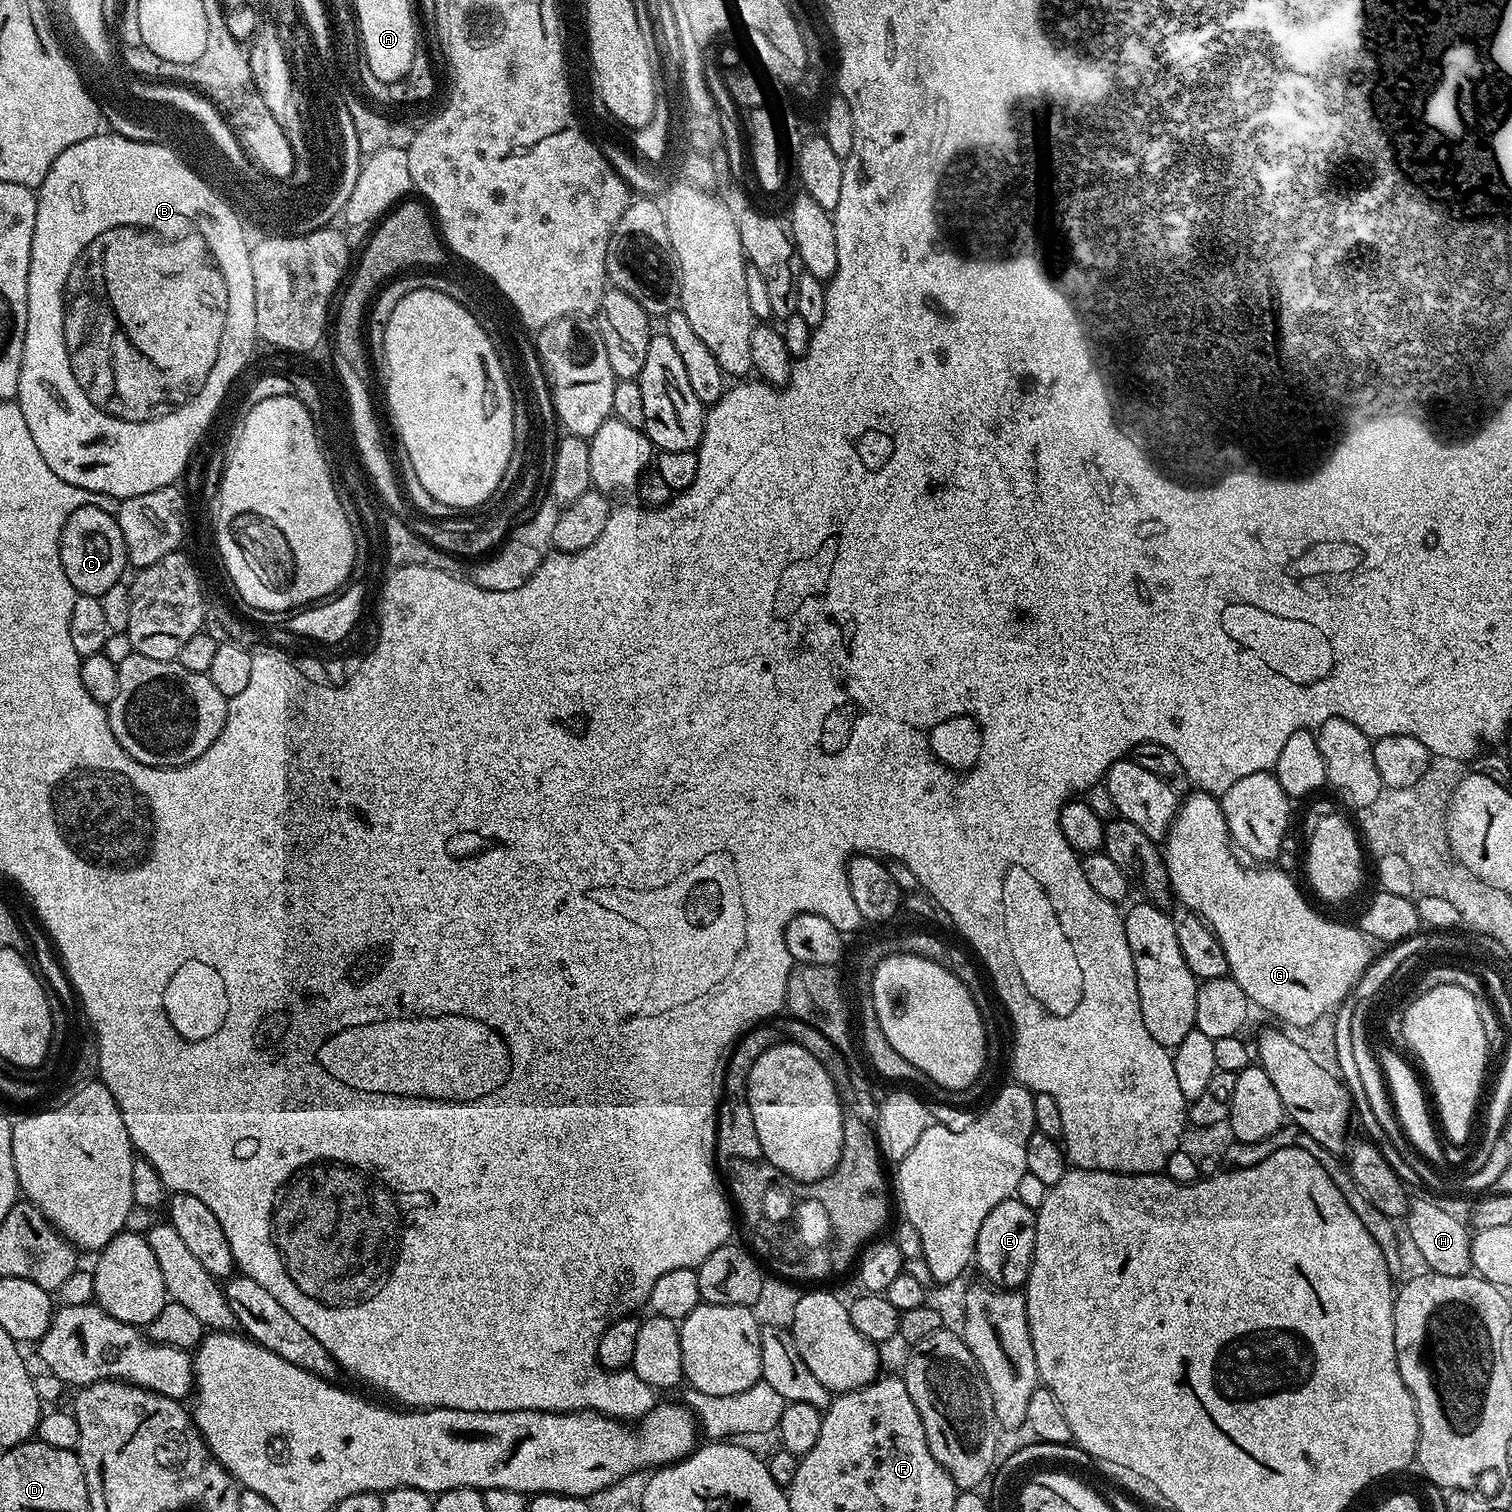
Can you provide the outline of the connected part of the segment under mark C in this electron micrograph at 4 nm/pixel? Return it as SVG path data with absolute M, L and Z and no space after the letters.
M92 502L74 510L60 535L60 561L66 578L70 578L81 596L99 597L106 594L110 586L121 583L123 576L120 575L126 569L128 555L115 515L104 508L95 508Z

